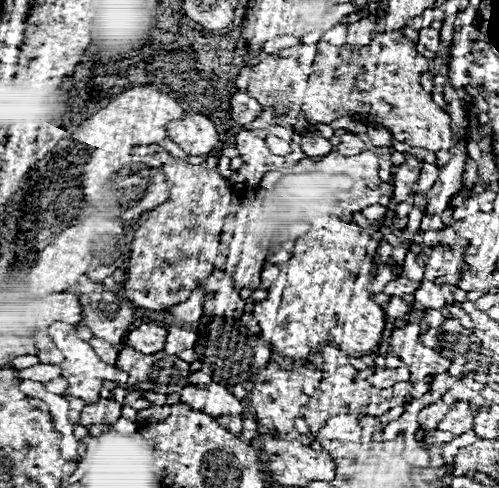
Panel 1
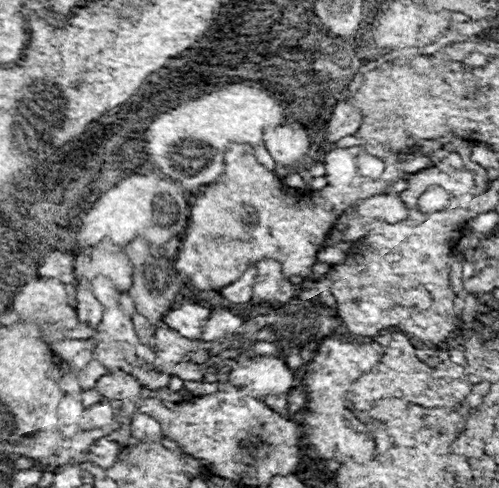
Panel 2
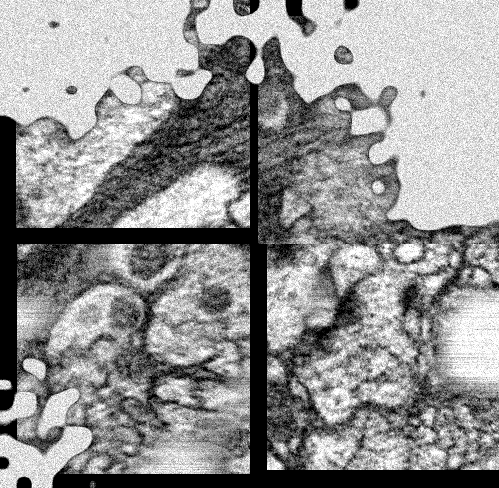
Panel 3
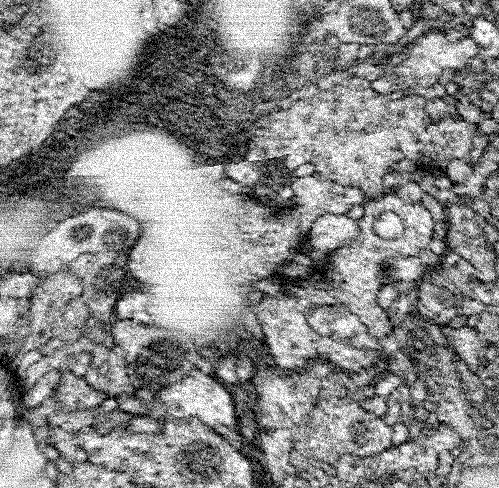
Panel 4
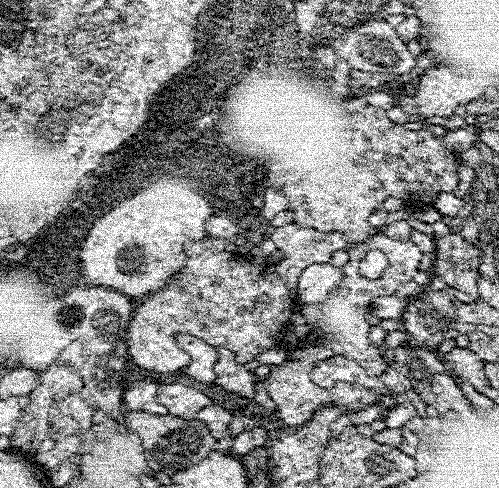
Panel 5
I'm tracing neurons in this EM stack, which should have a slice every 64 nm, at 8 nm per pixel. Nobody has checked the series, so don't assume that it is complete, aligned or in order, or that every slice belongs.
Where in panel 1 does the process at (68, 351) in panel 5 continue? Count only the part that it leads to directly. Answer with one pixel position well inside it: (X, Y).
(108, 314)

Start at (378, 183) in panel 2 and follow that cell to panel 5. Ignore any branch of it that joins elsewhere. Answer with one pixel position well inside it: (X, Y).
(214, 299)

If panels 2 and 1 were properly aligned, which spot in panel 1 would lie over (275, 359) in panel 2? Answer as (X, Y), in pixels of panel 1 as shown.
(218, 387)

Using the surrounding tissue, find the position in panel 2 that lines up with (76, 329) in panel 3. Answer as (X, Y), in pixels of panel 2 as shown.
(110, 223)

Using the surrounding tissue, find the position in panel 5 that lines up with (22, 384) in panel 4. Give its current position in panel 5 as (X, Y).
(45, 468)

